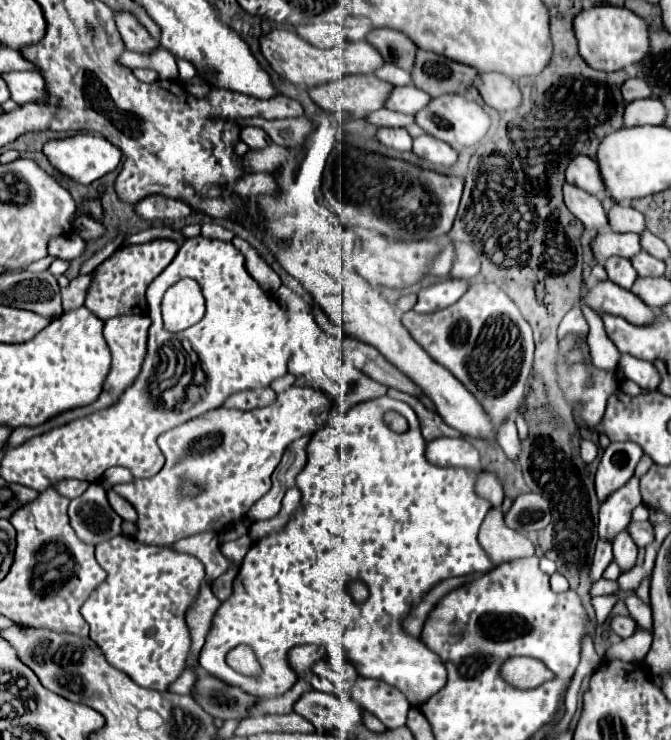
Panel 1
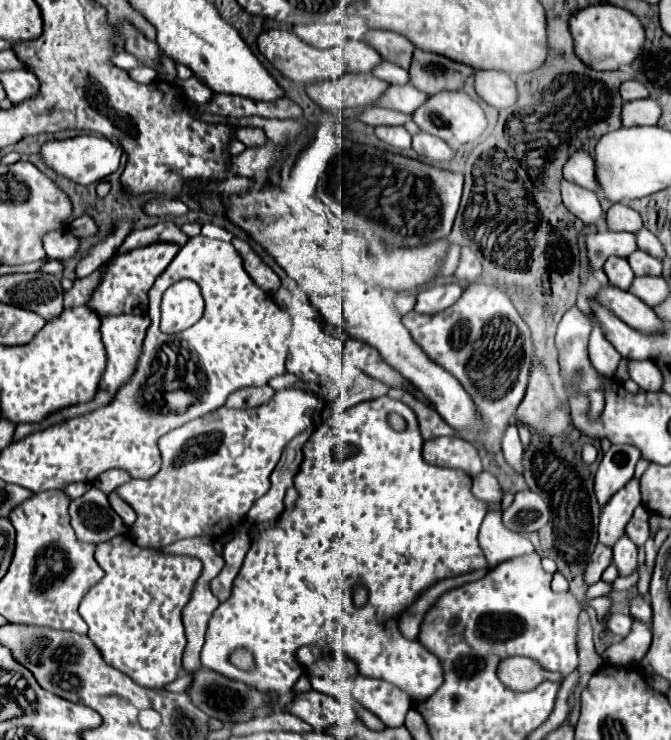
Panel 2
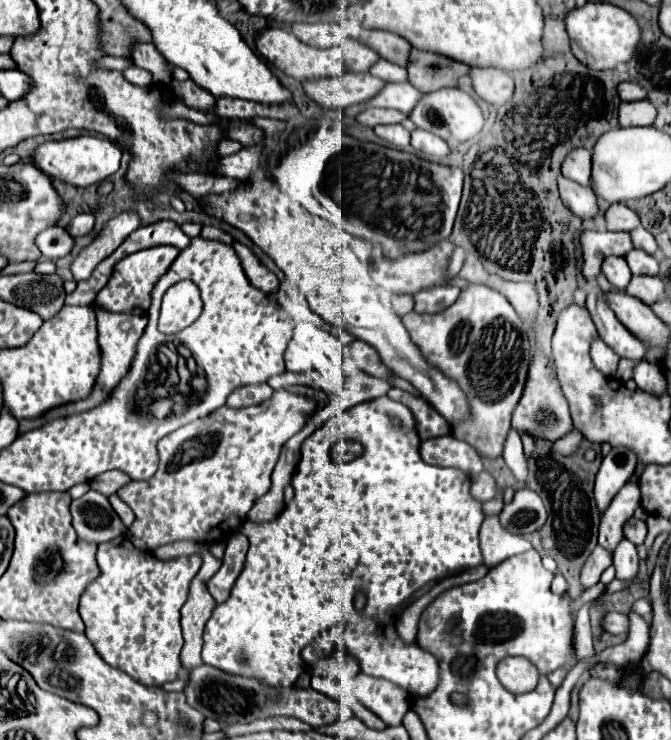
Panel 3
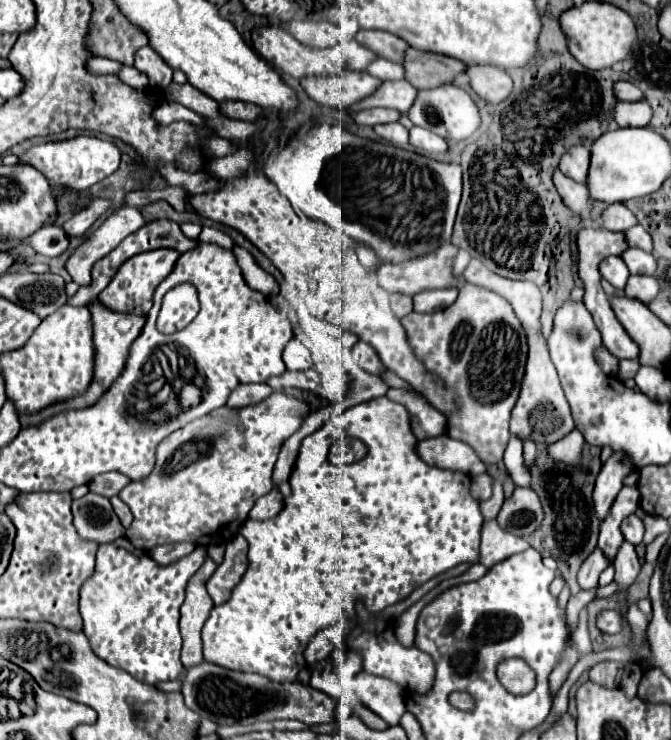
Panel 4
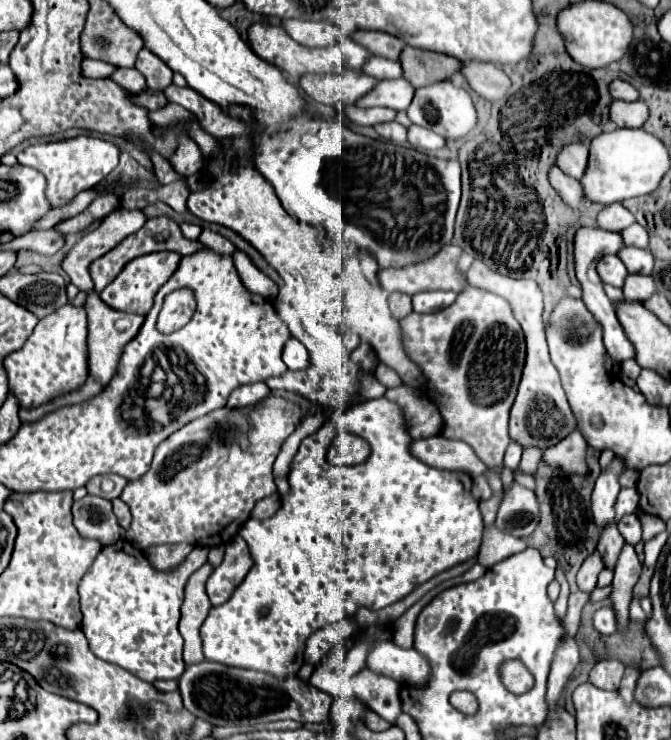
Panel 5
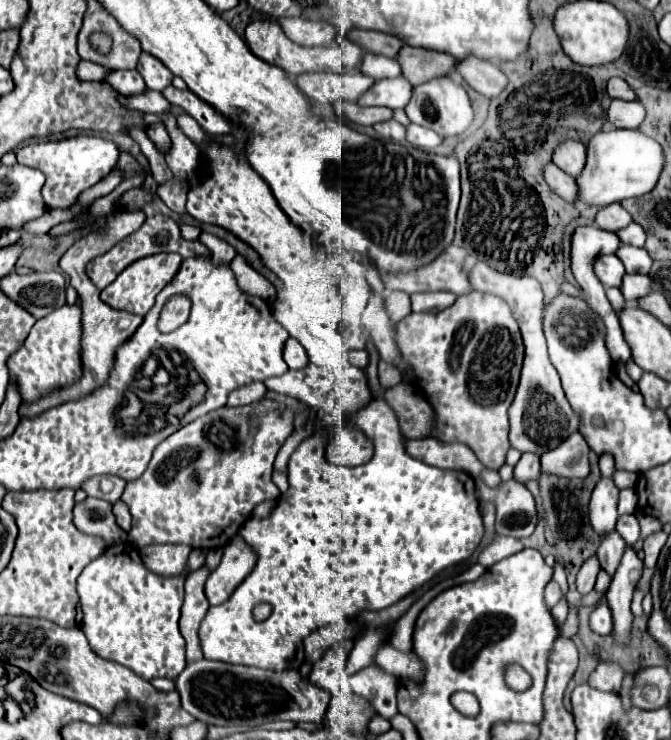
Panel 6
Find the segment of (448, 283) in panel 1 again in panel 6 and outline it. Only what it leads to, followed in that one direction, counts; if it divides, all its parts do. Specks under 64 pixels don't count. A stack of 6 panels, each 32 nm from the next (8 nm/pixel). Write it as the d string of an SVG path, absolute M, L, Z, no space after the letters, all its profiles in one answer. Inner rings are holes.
M420 292L412 294L412 312L440 312L454 304L456 296L452 292Z

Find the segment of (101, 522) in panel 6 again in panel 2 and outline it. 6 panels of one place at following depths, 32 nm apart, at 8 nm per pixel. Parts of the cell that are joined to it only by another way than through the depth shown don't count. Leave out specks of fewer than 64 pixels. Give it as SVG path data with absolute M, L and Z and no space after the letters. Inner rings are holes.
M90 488L84 496L70 502L72 528L82 542L100 544L114 536L126 534L126 526L108 504L108 496L98 488Z

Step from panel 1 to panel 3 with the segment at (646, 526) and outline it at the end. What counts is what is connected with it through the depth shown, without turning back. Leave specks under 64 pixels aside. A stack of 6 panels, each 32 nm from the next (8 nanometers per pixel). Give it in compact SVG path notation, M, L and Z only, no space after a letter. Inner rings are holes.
M628 518L626 524L624 524L624 538L628 538L632 544L642 544L644 538L646 538L646 524L644 520L638 520L638 518Z

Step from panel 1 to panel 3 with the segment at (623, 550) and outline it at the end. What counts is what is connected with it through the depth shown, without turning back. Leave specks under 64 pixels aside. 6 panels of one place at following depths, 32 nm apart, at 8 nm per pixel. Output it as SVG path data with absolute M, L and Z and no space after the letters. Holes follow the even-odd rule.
M622 540L614 552L614 568L616 578L630 582L638 574L638 554L636 546L630 540Z

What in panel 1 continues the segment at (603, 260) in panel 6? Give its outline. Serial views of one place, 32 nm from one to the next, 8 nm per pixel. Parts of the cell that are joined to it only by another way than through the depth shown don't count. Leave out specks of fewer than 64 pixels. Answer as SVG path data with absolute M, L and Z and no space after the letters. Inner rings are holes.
M620 256L608 258L606 264L604 264L604 268L608 272L608 280L612 280L614 284L618 284L620 288L626 288L626 290L630 290L632 284L634 284L634 280L638 278L638 274L632 268L630 260L624 260Z

